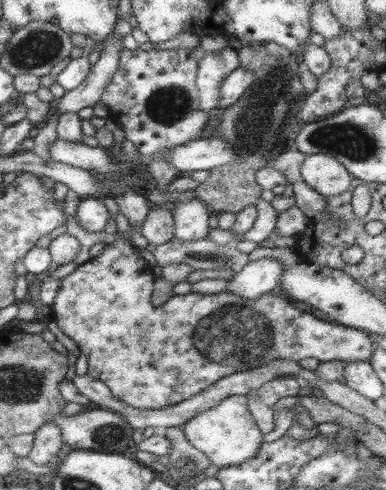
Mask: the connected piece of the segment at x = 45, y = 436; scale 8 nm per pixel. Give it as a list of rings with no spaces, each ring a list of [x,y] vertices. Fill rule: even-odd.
[[[51,420],[39,426],[33,435],[35,438],[26,457],[37,466],[47,466],[54,454],[60,454],[64,450],[61,432]]]

